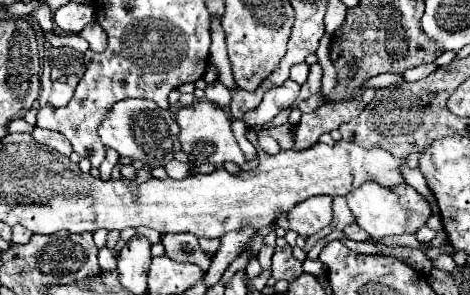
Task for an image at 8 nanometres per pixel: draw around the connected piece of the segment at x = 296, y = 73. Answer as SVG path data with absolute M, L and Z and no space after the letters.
M305 62L291 68L291 80L297 84L303 84L307 80L307 74L309 74L309 64L305 64Z

